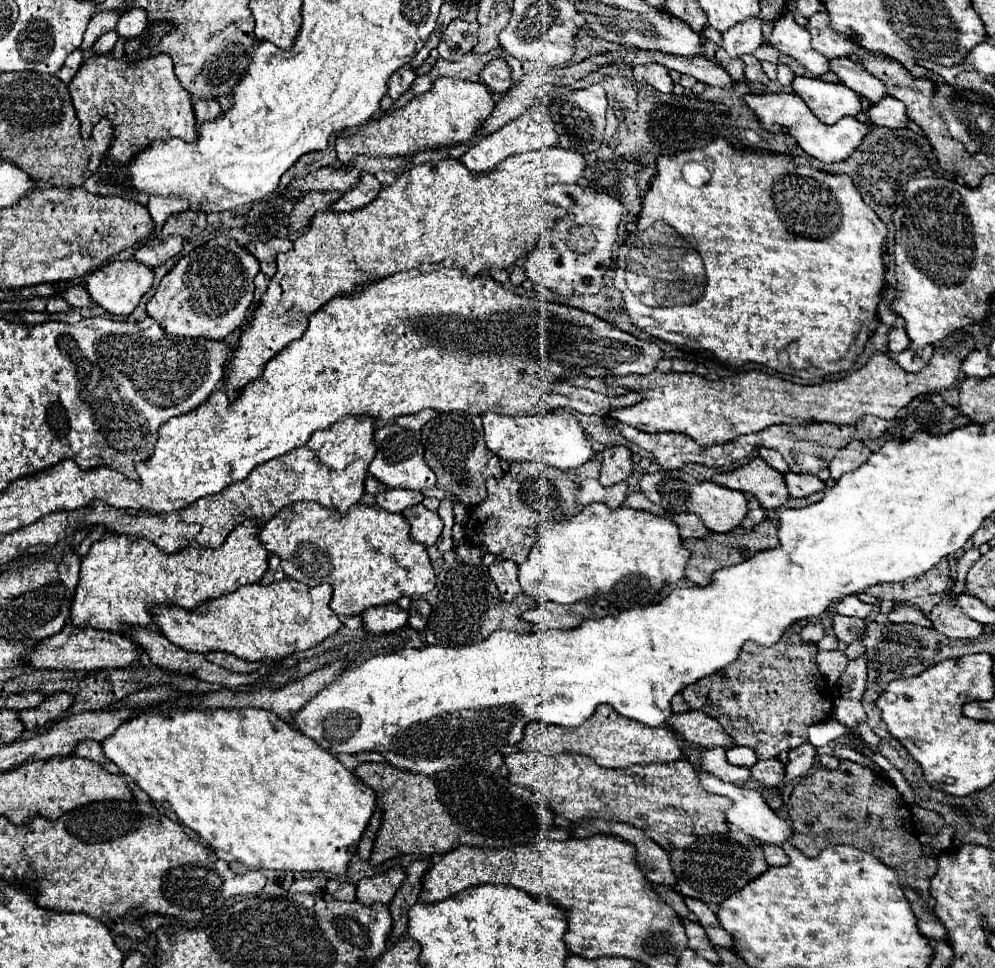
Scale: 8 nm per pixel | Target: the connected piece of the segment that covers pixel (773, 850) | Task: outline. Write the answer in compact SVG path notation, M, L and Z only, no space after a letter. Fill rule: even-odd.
M764 846L764 856L768 866L786 866L788 864L788 856L780 846Z

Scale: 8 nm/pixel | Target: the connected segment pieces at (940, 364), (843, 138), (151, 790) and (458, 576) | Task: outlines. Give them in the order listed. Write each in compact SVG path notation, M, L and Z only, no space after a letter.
M954 334L954 336L948 336L946 340L942 340L942 342L938 342L934 346L932 360L918 374L902 372L902 368L898 368L896 362L892 362L886 354L878 352L878 354L874 354L868 360L868 364L864 368L852 372L850 376L846 376L842 380L836 380L836 382L824 382L824 384L812 384L812 386L794 384L794 382L782 380L778 376L768 376L768 374L756 372L756 370L750 370L750 372L744 372L744 374L736 374L736 376L728 376L728 378L720 378L720 380L706 380L706 378L696 376L696 374L678 374L678 372L662 374L662 372L654 370L650 374L630 374L630 376L604 376L604 378L576 376L570 382L574 386L590 388L590 390L606 394L606 396L622 396L626 392L638 392L642 396L640 402L636 402L632 406L626 406L626 408L614 408L614 410L608 412L608 416L612 420L616 420L616 422L628 424L628 426L632 426L636 430L642 430L642 432L648 432L648 434L680 432L680 434L686 434L692 440L696 440L700 446L714 446L714 444L732 442L732 440L736 440L742 434L760 432L760 430L764 430L764 428L768 428L772 424L806 426L806 424L830 422L830 424L854 426L866 414L874 414L874 416L884 418L884 420L894 420L898 416L898 412L906 404L910 404L916 396L954 388L956 380L958 380L960 364L962 364L962 360L972 350L974 350L974 342L972 340L962 340L962 334Z
M746 94L744 96L744 102L746 106L756 114L758 122L762 124L764 130L768 132L776 132L776 124L786 132L790 134L796 144L812 158L820 160L820 162L840 162L840 160L846 160L850 156L850 152L854 152L854 148L858 148L858 144L862 142L862 138L866 136L868 132L868 124L866 122L860 122L856 118L842 118L838 124L822 124L812 112L810 108L804 104L802 98L798 98L796 94L762 94L762 96L756 96L756 94Z
M174 708L174 714L168 716L164 712L146 712L136 716L134 720L128 720L126 724L122 724L122 728L118 728L118 732L114 732L114 736L110 740L102 742L106 756L122 770L122 774L130 776L152 800L156 802L166 802L166 808L170 812L174 812L178 821L184 826L188 826L190 830L194 830L198 836L202 836L202 840L216 848L216 850L224 850L230 852L232 856L236 856L236 860L240 860L242 864L246 864L248 868L254 870L292 870L292 872L332 872L336 876L344 876L348 872L348 864L352 860L352 856L356 856L358 850L358 842L372 818L374 806L376 806L376 794L370 786L366 786L354 772L350 772L348 768L342 766L342 762L332 756L330 752L326 752L324 748L318 748L318 744L314 744L310 738L302 736L302 732L294 732L294 728L290 728L290 724L276 720L276 716L272 712L266 710L256 710L256 708L244 708L244 710L180 710Z
M472 544L456 548L456 562L446 572L446 580L438 592L438 604L424 628L428 644L466 646L486 640L494 630L514 630L518 634L528 634L532 630L532 624L526 624L520 614L534 608L536 602L526 594L518 594L512 602L504 602L488 568L482 564L482 554L484 552Z

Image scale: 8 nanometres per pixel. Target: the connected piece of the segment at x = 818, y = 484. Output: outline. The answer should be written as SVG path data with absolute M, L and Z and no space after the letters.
M786 472L784 478L788 484L790 496L794 496L794 498L802 498L802 496L810 496L814 492L826 490L826 484L818 476L810 476L810 474L802 476L802 474L794 474L794 472Z

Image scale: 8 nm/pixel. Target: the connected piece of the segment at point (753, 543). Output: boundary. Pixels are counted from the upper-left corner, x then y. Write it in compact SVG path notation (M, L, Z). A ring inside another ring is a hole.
M764 520L762 524L758 524L758 528L754 530L744 530L742 526L730 534L712 534L710 532L710 540L684 540L684 548L690 550L690 562L686 566L686 578L690 582L694 582L696 586L708 586L712 582L712 574L720 568L744 562L748 558L752 558L756 552L760 550L770 550L770 548L778 548L780 540L776 536L778 524L772 520Z

